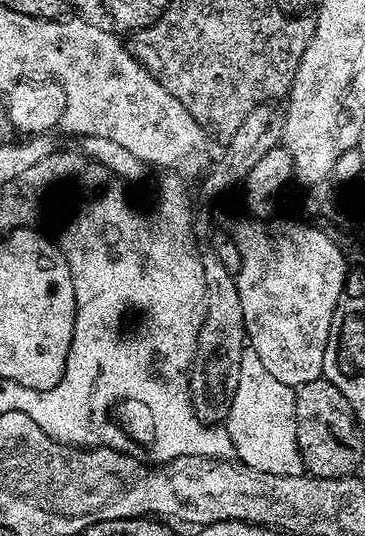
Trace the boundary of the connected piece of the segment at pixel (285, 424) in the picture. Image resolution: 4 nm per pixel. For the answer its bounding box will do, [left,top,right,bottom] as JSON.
[223,345,304,476]

